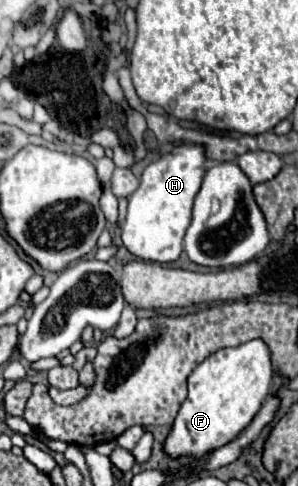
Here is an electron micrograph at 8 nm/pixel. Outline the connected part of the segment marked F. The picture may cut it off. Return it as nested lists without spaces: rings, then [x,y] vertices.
[[[251,340],[237,348],[217,350],[191,372],[187,400],[181,404],[171,432],[163,442],[163,452],[173,460],[189,456],[199,464],[207,462],[211,450],[233,442],[251,424],[251,418],[255,418],[269,394],[271,380],[273,368],[263,340]]]

